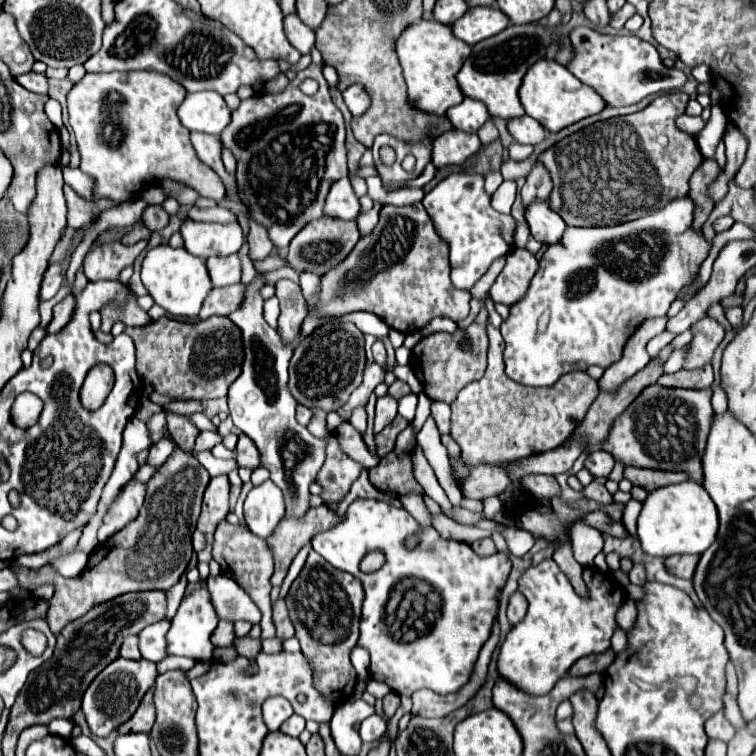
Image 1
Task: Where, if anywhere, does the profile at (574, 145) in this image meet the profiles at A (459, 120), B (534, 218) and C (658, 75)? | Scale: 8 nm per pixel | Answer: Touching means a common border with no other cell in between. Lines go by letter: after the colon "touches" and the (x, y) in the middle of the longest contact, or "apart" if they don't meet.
A: apart
B: touches (556, 212)
C: touches (668, 92)

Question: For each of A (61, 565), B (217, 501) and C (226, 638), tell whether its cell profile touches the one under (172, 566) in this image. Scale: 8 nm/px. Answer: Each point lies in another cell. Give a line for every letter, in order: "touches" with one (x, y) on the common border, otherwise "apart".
A: touches (80, 573)
B: touches (201, 502)
C: apart

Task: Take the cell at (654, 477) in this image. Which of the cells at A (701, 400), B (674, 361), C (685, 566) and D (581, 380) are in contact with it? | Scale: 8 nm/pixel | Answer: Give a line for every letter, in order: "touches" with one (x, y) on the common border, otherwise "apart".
A: touches (659, 469)
B: apart
C: apart
D: apart

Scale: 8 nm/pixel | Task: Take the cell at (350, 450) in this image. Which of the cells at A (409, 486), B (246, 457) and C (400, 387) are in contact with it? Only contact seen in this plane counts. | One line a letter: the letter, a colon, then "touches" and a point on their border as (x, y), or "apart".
A: touches (376, 465)
B: apart
C: apart

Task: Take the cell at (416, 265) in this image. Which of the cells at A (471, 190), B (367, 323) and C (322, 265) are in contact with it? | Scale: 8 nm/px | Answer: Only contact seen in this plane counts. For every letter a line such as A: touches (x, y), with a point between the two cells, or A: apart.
A: touches (447, 247)
B: touches (371, 313)
C: touches (342, 259)

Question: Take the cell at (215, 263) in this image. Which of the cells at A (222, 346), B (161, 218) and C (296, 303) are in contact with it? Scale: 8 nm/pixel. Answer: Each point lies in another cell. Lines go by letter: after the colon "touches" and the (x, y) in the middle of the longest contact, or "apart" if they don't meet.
A: apart
B: apart
C: apart

